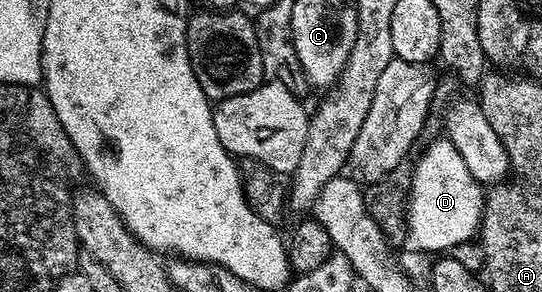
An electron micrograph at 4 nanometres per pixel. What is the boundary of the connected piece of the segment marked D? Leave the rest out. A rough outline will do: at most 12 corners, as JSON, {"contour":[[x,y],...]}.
{"contour":[[448,139],[414,162],[406,203],[416,250],[478,234],[485,193]]}

